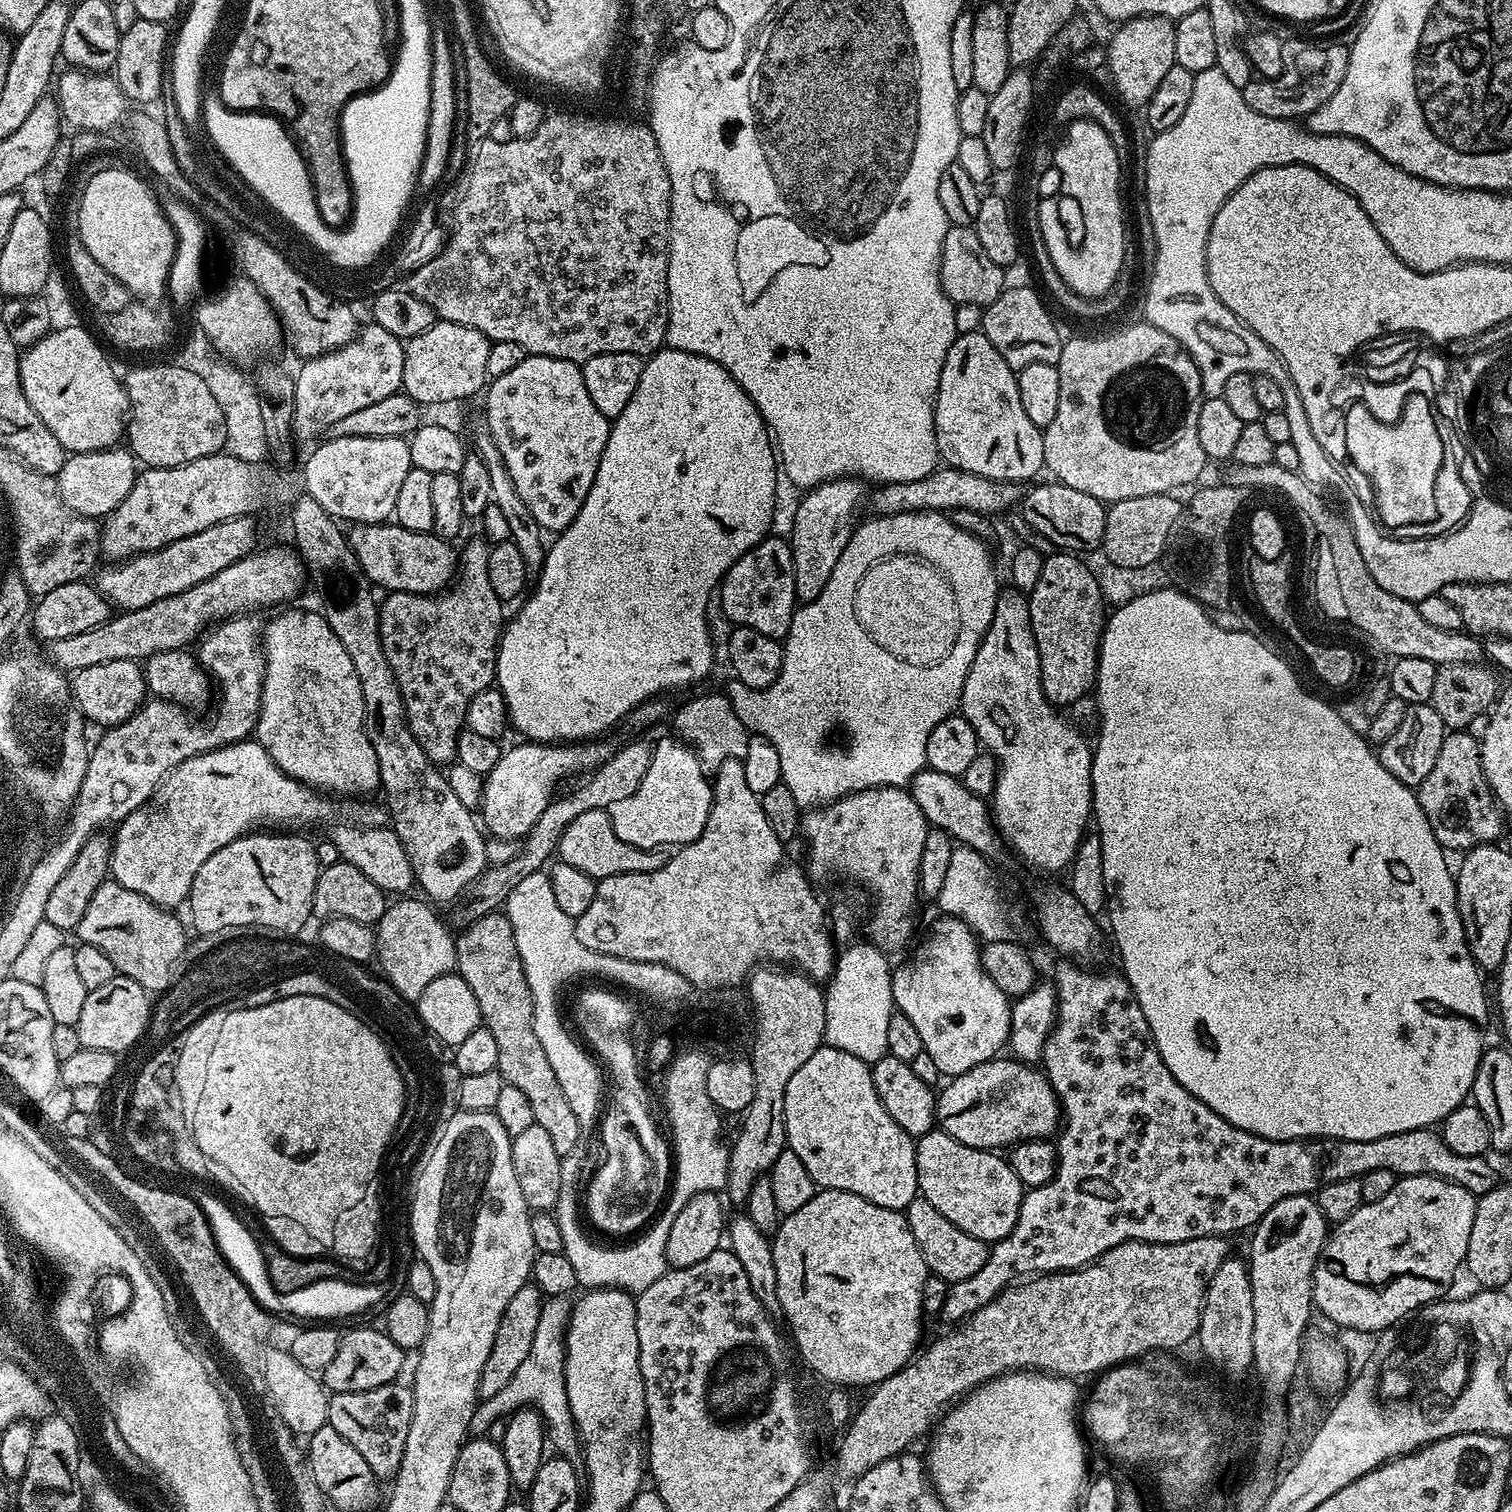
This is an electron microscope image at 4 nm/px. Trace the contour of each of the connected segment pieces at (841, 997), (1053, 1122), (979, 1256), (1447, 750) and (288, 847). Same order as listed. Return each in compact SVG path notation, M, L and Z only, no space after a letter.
M871 942L847 945L845 952L841 951L836 957L836 967L833 968L830 979L826 984L824 993L824 1005L826 1006L826 1030L824 1031L824 1044L830 1048L846 1050L846 1054L854 1054L868 1065L874 1065L888 1055L886 1046L886 1029L894 1011L892 1002L892 974L894 971L893 961L886 953L877 948Z
M1004 1059L982 1062L974 1070L966 1070L966 1074L951 1077L939 1089L936 1097L939 1131L971 1148L1008 1150L1024 1140L1051 1137L1061 1127L1060 1099L1043 1071L1028 1062Z
M917 1195L914 1202L906 1210L910 1234L914 1234L914 1242L918 1242L918 1250L922 1250L922 1258L926 1262L929 1273L943 1280L949 1285L957 1284L963 1280L974 1278L982 1266L986 1266L989 1245L985 1241L974 1238L974 1234L966 1234L966 1230L958 1230L950 1218L938 1214L926 1198Z
M1452 730L1445 735L1442 750L1438 750L1438 762L1434 762L1415 793L1430 822L1430 830L1434 830L1434 838L1444 848L1465 853L1479 844L1501 839L1499 836L1506 827L1504 814L1482 770L1480 741L1466 730Z
M249 834L240 836L234 842L230 842L226 846L222 846L222 850L218 850L214 854L210 854L210 858L206 858L206 862L202 862L202 866L198 869L198 874L194 874L194 882L192 889L186 901L186 909L192 915L192 924L200 932L220 932L223 928L252 928L248 930L260 930L256 928L269 928L272 934L296 934L300 927L307 922L308 916L313 915L312 899L314 898L314 886L320 877L321 866L316 857L315 843L304 836L256 836L257 834Z

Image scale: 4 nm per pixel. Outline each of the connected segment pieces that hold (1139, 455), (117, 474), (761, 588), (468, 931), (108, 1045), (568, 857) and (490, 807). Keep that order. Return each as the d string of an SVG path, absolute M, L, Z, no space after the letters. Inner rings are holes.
M1139 322L1140 324L1128 324L1125 328L1120 328L1117 332L1112 332L1109 336L1076 336L1073 340L1070 338L1064 340L1062 346L1062 354L1060 360L1056 364L1058 370L1058 411L1054 413L1054 422L1050 422L1048 428L1043 429L1044 434L1044 468L1047 471L1052 471L1059 483L1070 486L1074 490L1082 490L1082 494L1090 494L1094 498L1098 498L1102 502L1115 502L1117 500L1125 500L1126 498L1142 498L1146 494L1172 494L1177 490L1175 488L1184 488L1187 484L1195 485L1200 475L1204 472L1204 464L1206 465L1206 457L1202 450L1202 442L1198 442L1198 414L1200 413L1200 407L1204 405L1206 399L1206 393L1202 386L1202 378L1200 377L1200 371L1194 361L1192 361L1192 355L1181 346L1174 338L1170 338L1170 334L1166 334L1162 330L1158 330L1152 324L1147 322Z
M127 447L104 448L101 452L77 452L65 459L62 470L56 476L56 485L62 494L62 502L79 516L106 518L120 505L122 498L130 494L138 471L138 461Z
M772 534L754 545L746 554L742 554L742 558L738 558L734 566L730 566L721 580L718 604L719 600L729 625L758 630L758 634L783 641L798 607L791 543L787 539L779 540Z
M500 910L491 912L488 916L474 921L472 925L461 931L455 937L455 941L455 971L466 982L466 986L470 986L470 990L474 990L474 998L478 998L478 1010L483 1027L488 1028L490 1034L494 1034L498 1045L496 1067L500 1077L504 1079L505 1084L518 1086L518 1090L522 1090L522 1094L526 1094L526 1099L530 1102L530 1110L534 1110L535 1124L542 1126L542 1130L550 1133L554 1150L558 1150L560 1157L568 1158L568 1155L579 1146L582 1133L578 1126L578 1118L574 1118L574 1110L570 1110L570 1102L566 1102L566 1094L562 1094L562 1086L558 1086L558 1077L554 1075L554 1070L550 1070L550 1061L546 1058L546 1050L542 1050L542 1042L538 1042L538 1034L534 1034L534 1006L532 1005L530 986L526 982L522 958L518 954L518 946L514 942L514 930L510 926L507 916Z
M117 975L110 978L110 982L91 989L86 998L85 1004L82 1006L82 1015L78 1018L76 1029L78 1030L78 1042L82 1048L90 1050L106 1050L107 1052L115 1052L123 1054L127 1048L132 1048L140 1040L140 1035L145 1035L146 1029L150 1024L150 993L142 986L138 986L138 982L134 982L134 978L126 978Z
M602 809L589 810L574 818L562 830L558 847L559 863L582 870L582 874L590 874L597 882L618 874L642 874L658 870L668 860L669 855L667 847L646 850L626 845L618 838L618 834L614 834L614 826L610 826L608 813Z
M597 738L562 744L519 742L509 752L508 749L501 751L494 770L484 777L484 787L480 789L478 816L483 827L489 833L492 831L491 835L497 840L519 841L524 838L553 799L552 791L567 776L576 776L579 772L591 773L611 758L614 748L606 741Z

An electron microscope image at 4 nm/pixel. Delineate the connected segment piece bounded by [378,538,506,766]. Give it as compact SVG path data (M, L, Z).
M484 538L480 540L472 540L465 546L464 552L459 553L458 575L455 577L454 583L450 590L443 594L421 594L418 592L402 592L392 590L387 593L388 596L379 601L380 613L380 636L381 646L384 648L385 658L388 659L390 670L396 679L397 686L401 690L401 698L404 699L404 712L407 716L408 729L413 732L414 738L421 744L422 750L429 756L433 764L437 766L447 766L456 758L456 739L460 736L462 729L465 727L464 719L466 718L466 710L470 706L470 698L474 698L474 694L478 694L482 690L493 687L496 678L496 648L500 644L502 635L502 625L505 623L504 616L505 601L498 598L498 594L494 594L494 589L490 586L490 574L486 570L486 562L488 561L489 541Z

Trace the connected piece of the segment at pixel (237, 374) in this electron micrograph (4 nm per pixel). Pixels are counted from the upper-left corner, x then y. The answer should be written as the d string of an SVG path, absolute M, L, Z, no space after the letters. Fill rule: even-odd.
M193 329L192 336L187 340L186 344L183 346L179 356L176 356L176 363L178 363L180 366L182 366L183 369L193 371L194 374L197 374L198 378L202 378L204 382L206 382L206 386L210 389L210 394L214 395L214 398L218 401L218 406L221 406L222 412L223 412L223 418L226 420L226 444L225 444L225 451L227 452L227 455L236 457L240 461L244 462L250 462L251 464L257 464L261 463L263 461L263 456L267 455L268 452L268 444L266 442L266 438L264 436L264 423L263 423L263 417L261 413L261 407L260 407L260 400L258 392L254 386L253 381L246 375L246 377L241 373L243 372L237 365L234 365L231 360L227 360L224 357L220 355L220 352L217 350L217 348L213 345L212 340L209 338L209 336L206 334L206 332L203 329Z

